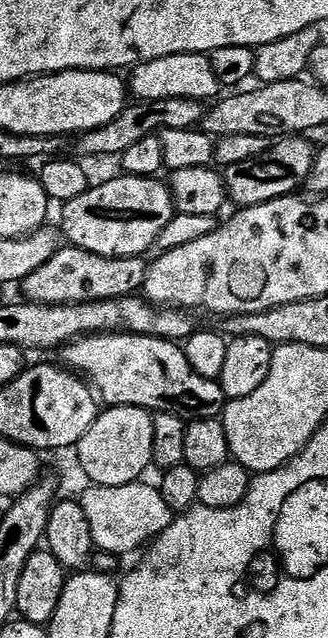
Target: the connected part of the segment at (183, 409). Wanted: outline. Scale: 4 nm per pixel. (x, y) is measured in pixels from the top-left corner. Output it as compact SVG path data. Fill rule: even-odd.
M128 331L94 333L91 337L78 337L77 340L69 342L60 350L59 356L62 357L60 360L74 373L88 380L98 398L109 407L130 405L150 410L153 413L170 413L179 415L187 423L212 417L220 418L225 411L227 398L221 382L203 379L203 375L195 375L195 371L191 371L191 363L187 363L184 348L176 341L144 337Z

